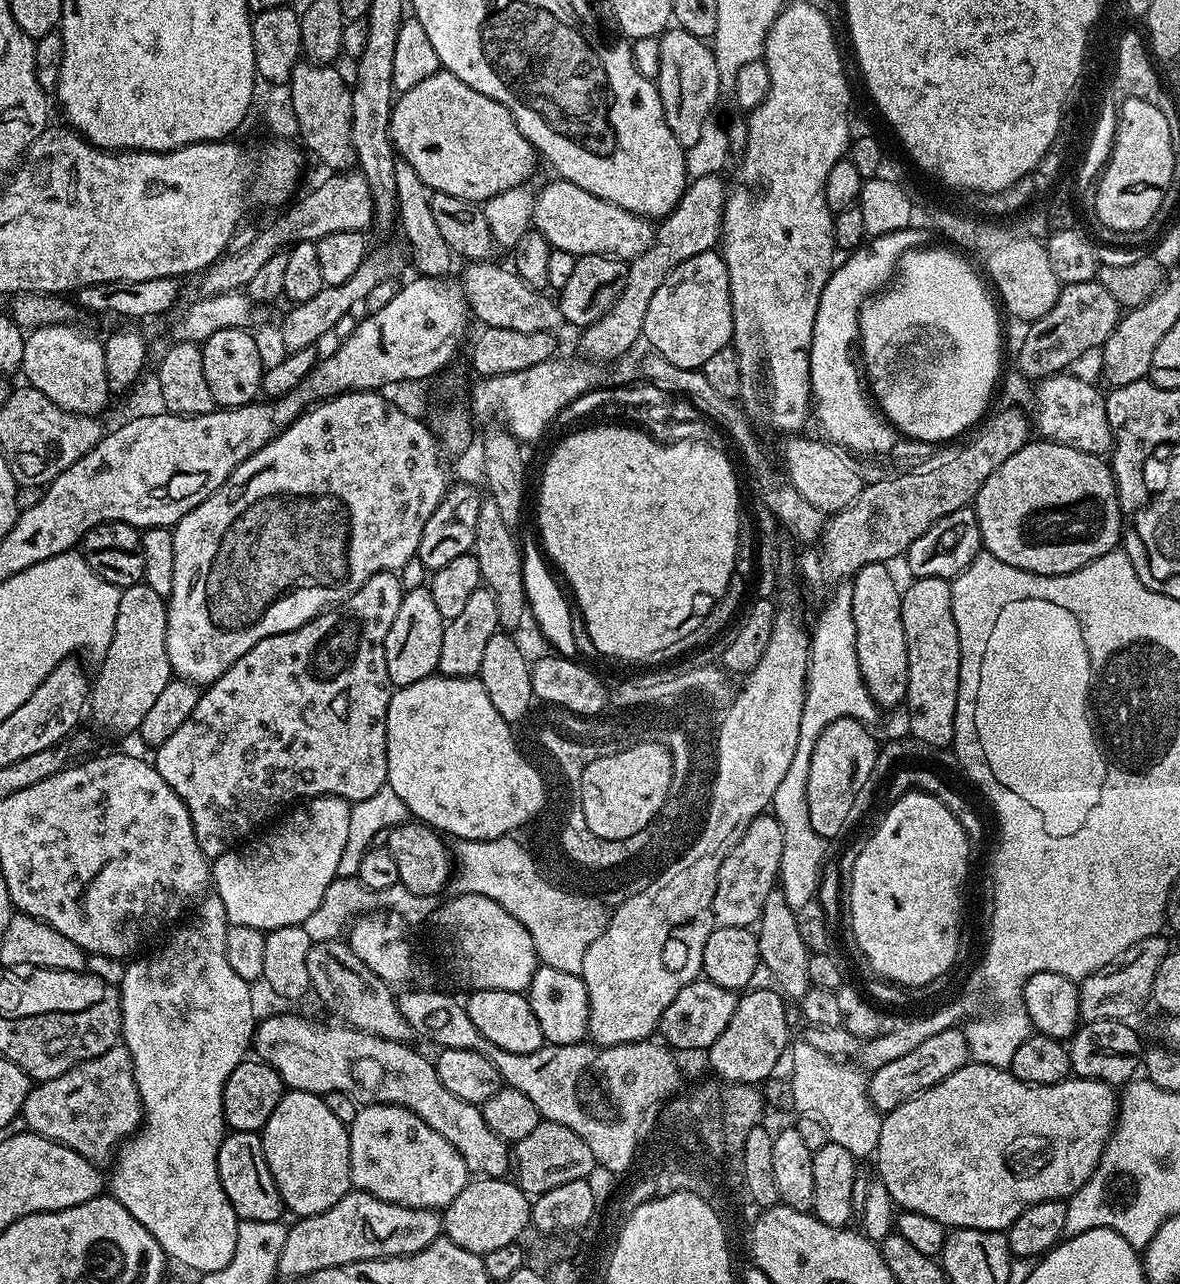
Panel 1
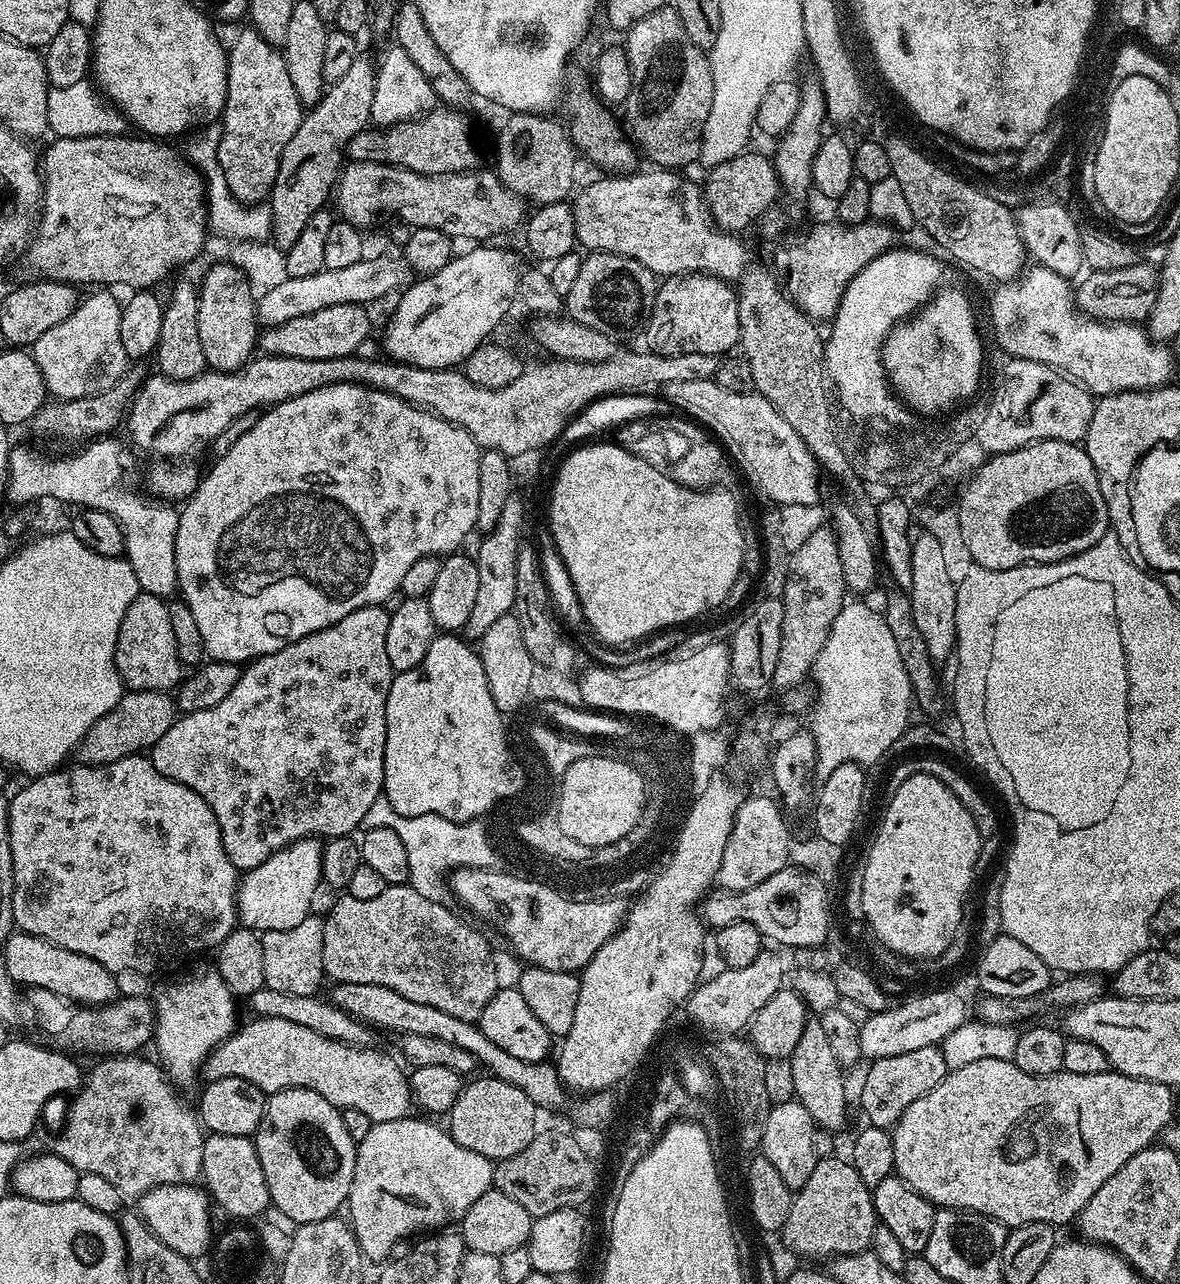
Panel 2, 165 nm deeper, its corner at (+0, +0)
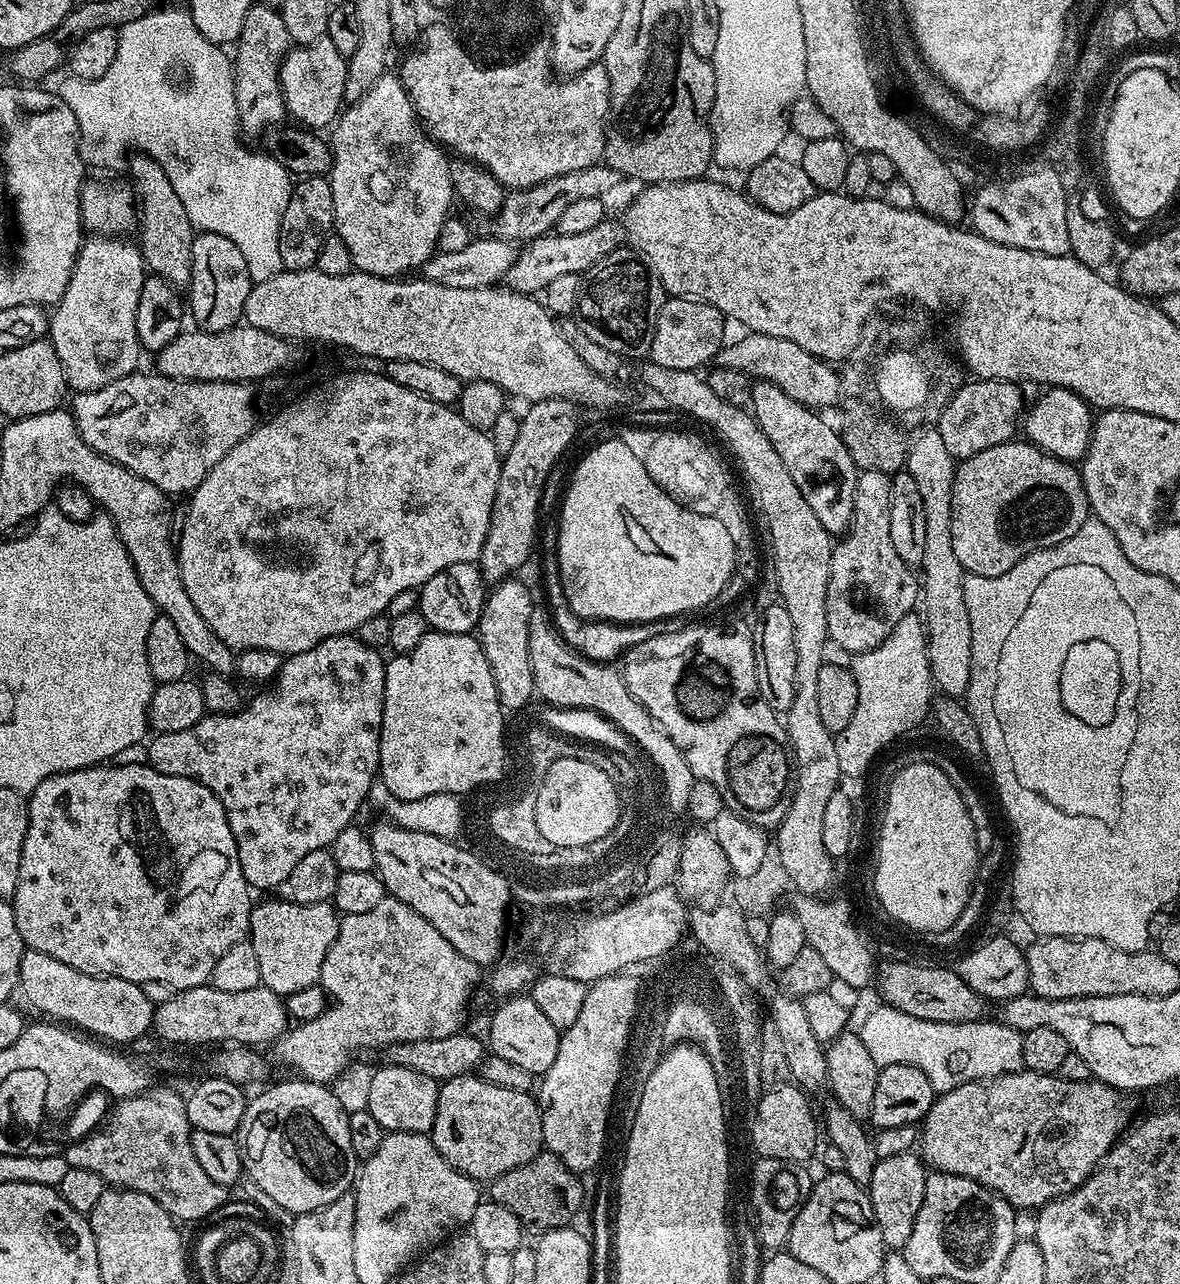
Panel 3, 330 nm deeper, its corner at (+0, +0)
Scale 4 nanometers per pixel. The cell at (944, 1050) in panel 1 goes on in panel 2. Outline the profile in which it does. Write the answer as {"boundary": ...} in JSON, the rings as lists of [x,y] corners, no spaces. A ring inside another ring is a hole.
{"boundary":[[[921,1046],[907,1054],[894,1054],[894,1058],[878,1058],[867,1065],[868,1073],[860,1084],[860,1108],[865,1121],[878,1128],[891,1129],[906,1114],[906,1109],[922,1094],[930,1094],[950,1069],[946,1066],[943,1047]]]}

